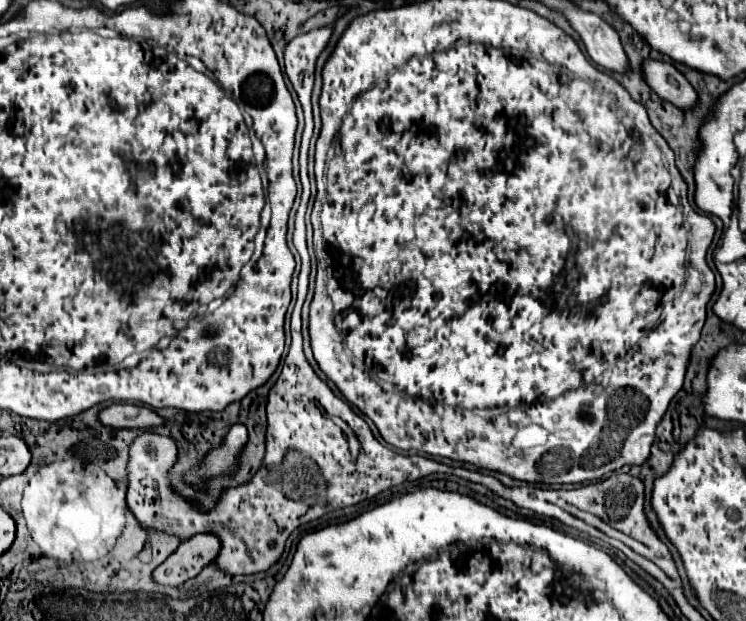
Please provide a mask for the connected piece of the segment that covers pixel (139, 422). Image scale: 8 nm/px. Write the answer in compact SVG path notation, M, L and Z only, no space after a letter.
M115 403L105 407L99 413L99 419L107 427L115 429L155 429L165 425L165 417L157 415L149 407L139 407L139 405L129 405L129 403Z

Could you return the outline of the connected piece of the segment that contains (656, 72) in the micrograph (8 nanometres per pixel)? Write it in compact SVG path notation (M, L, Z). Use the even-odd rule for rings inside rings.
M645 61L643 75L649 87L661 95L661 99L667 99L675 107L683 107L683 111L689 111L697 107L697 93L689 85L689 81L673 67L673 63L663 61Z

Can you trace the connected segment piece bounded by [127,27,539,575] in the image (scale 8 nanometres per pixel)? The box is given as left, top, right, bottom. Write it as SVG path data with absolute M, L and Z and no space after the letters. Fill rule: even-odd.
M321 27L309 31L305 35L295 37L287 47L295 49L289 51L287 57L285 47L285 73L293 83L299 101L305 111L305 131L301 141L301 205L295 217L295 233L293 245L301 255L301 273L299 273L299 295L291 317L291 347L283 363L283 371L277 383L269 391L267 403L267 439L265 439L265 457L259 471L243 485L223 489L215 507L211 511L201 511L189 499L179 495L169 481L171 467L177 463L177 445L173 439L157 435L157 433L143 433L131 445L131 461L129 461L129 491L127 491L127 505L135 513L137 521L143 527L153 527L157 531L165 531L171 535L179 535L183 541L203 533L213 531L221 539L221 553L217 557L217 565L231 575L249 575L257 571L267 571L283 553L287 537L293 533L295 527L301 523L309 523L319 519L327 511L341 509L347 505L355 505L359 501L371 499L377 493L395 487L405 481L415 481L419 477L431 473L453 473L457 477L483 483L495 493L505 499L511 499L519 507L529 507L529 499L539 497L537 487L507 487L493 475L483 475L479 471L469 471L463 467L449 467L435 459L427 459L421 455L399 455L389 447L381 445L369 425L351 411L351 407L341 401L329 387L323 383L317 373L309 367L303 355L303 337L301 337L301 305L307 295L309 283L309 253L305 245L305 209L309 201L309 177L307 177L307 151L309 141L313 135L313 115L311 115L311 87L313 87L313 73L315 63L321 51L327 47L333 29ZM337 419L345 421L359 437L361 453L353 461L349 453L347 435L335 423Z

